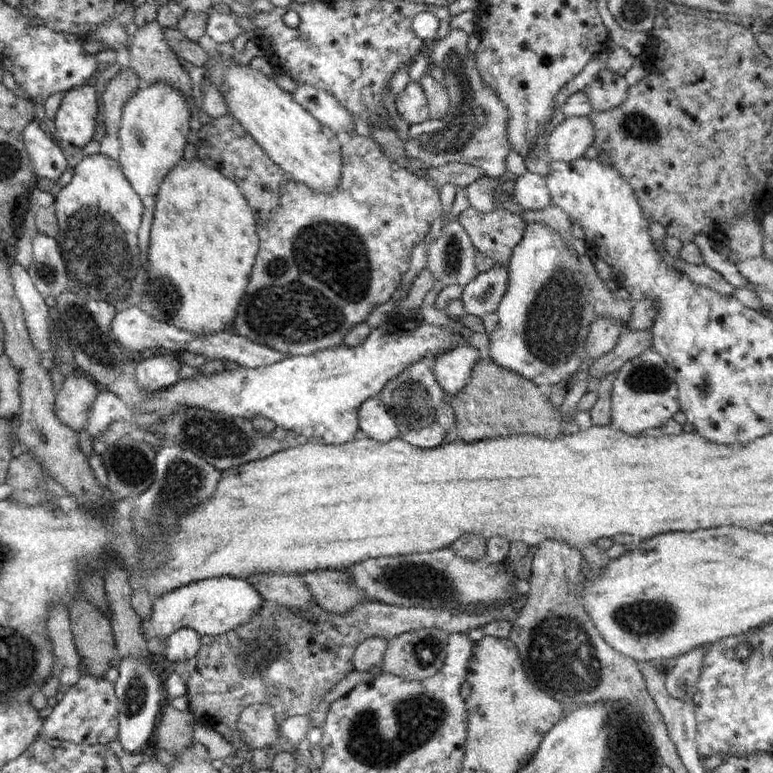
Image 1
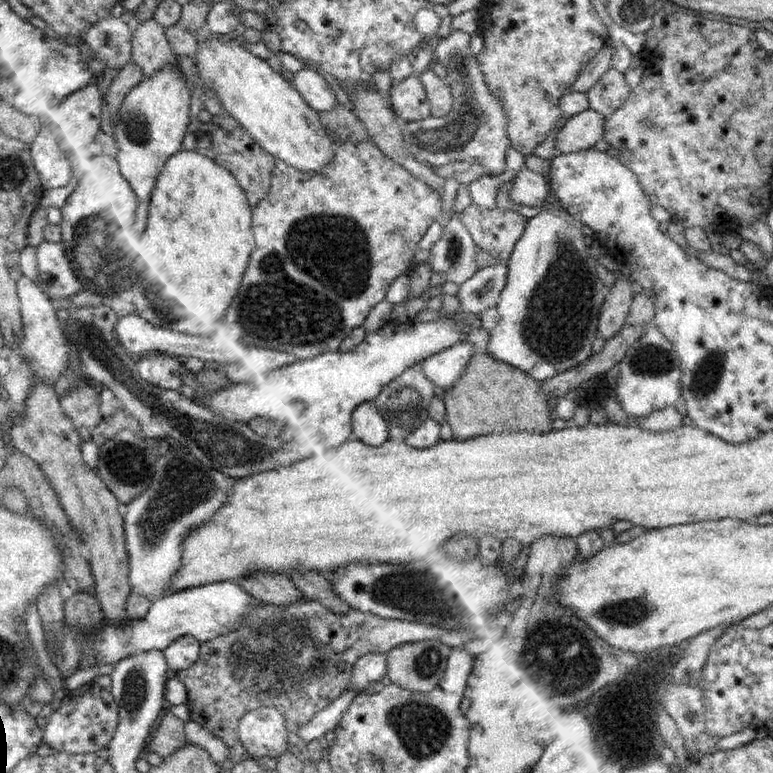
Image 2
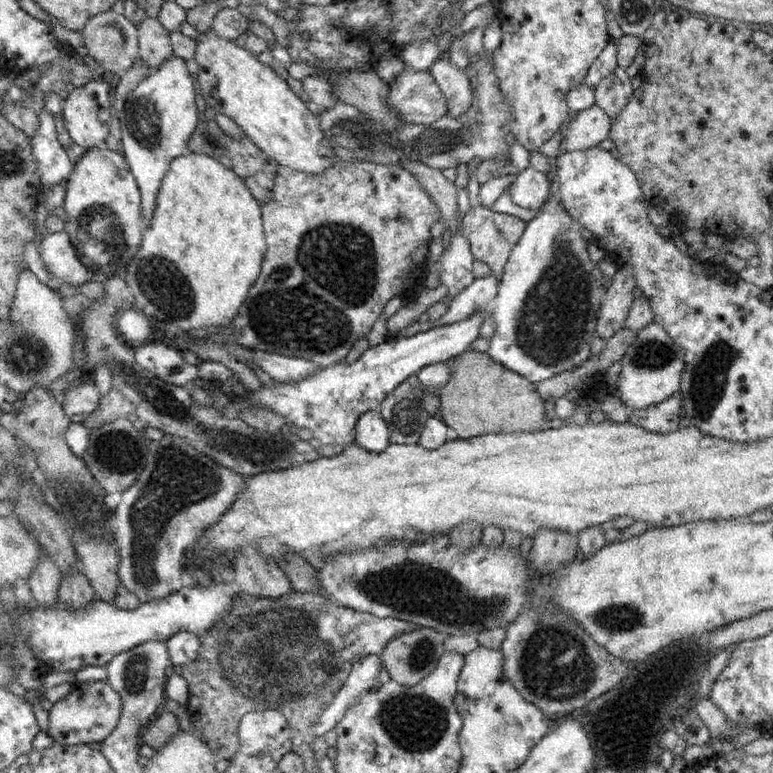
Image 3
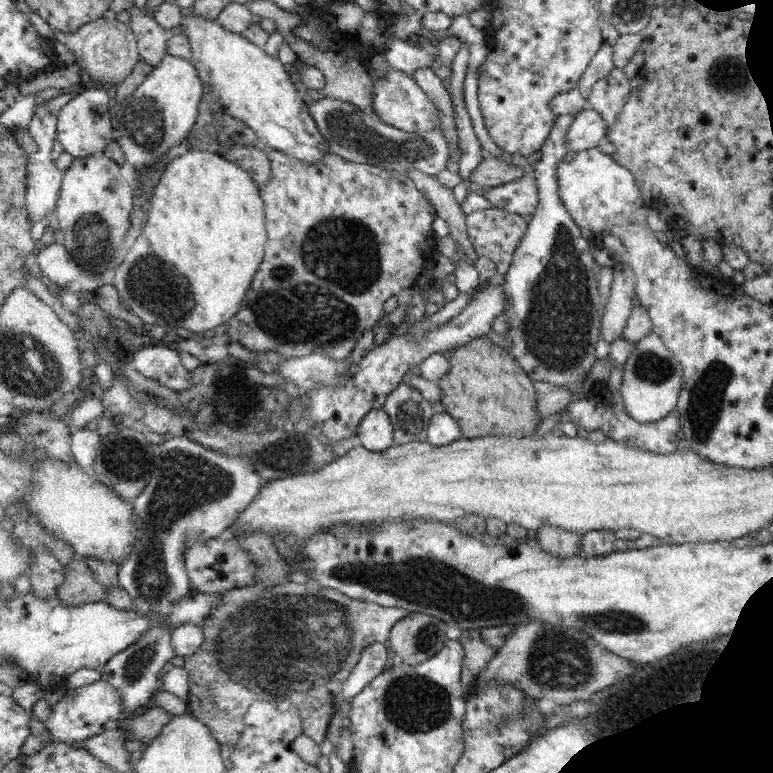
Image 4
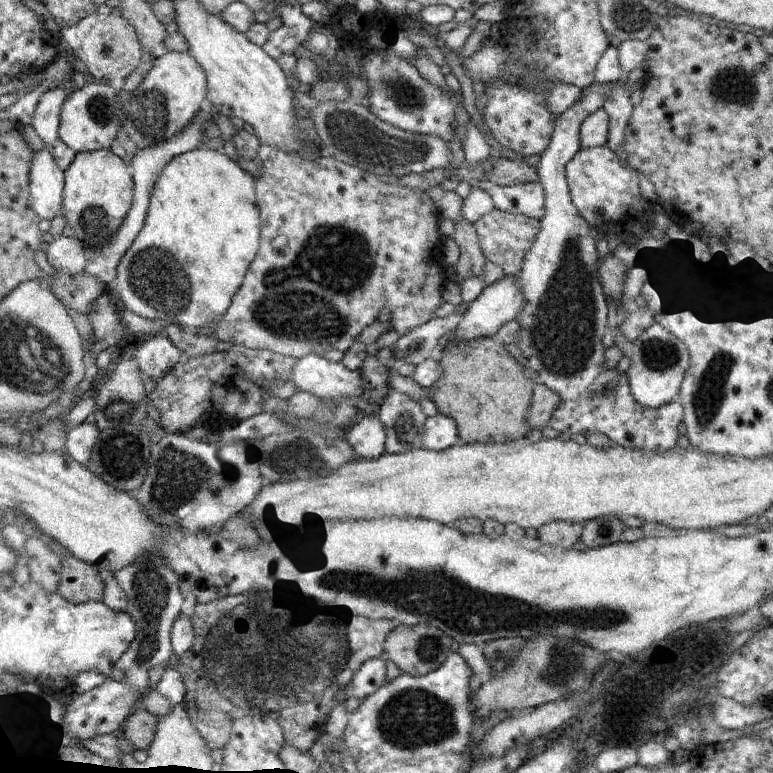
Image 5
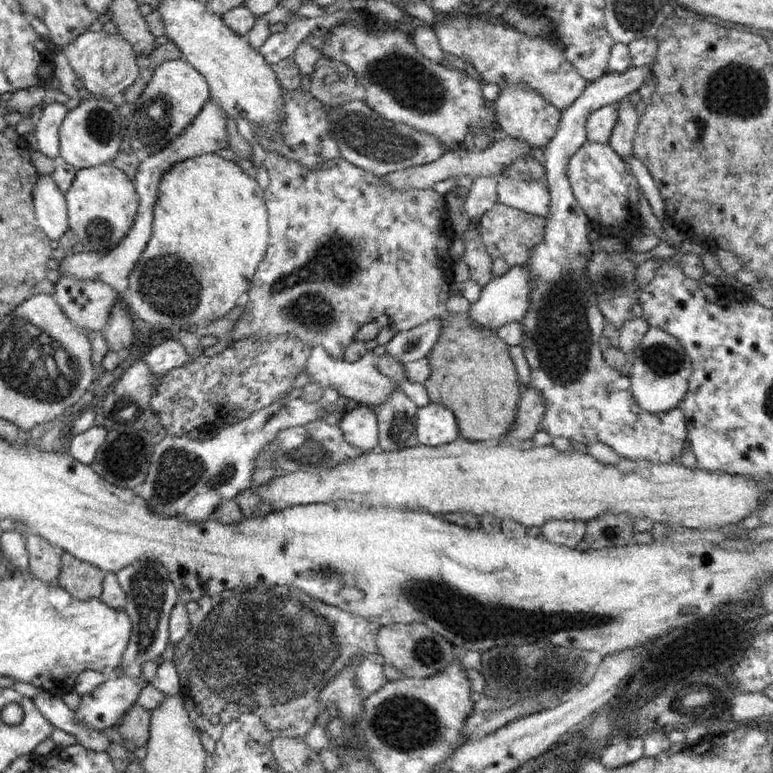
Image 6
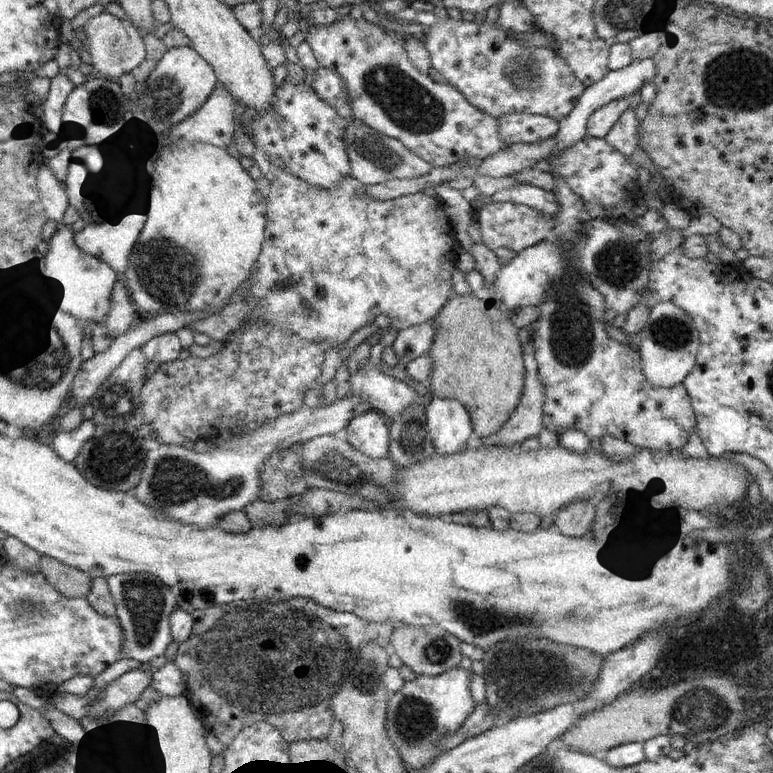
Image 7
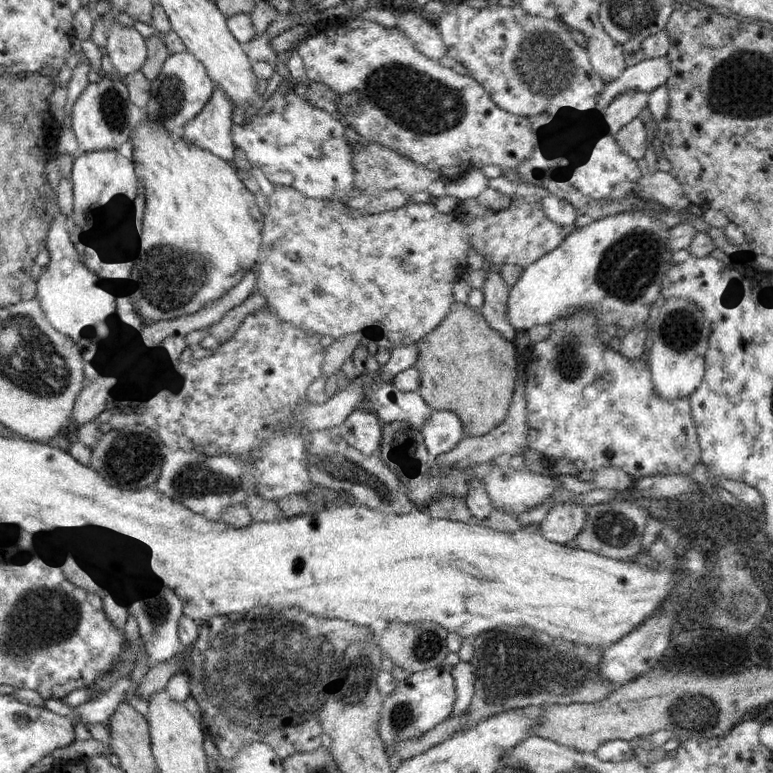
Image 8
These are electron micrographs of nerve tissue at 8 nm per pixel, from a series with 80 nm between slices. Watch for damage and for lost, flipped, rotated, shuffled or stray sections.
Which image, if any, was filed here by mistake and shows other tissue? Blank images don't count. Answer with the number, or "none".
none

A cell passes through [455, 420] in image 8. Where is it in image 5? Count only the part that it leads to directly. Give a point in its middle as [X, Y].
[441, 432]

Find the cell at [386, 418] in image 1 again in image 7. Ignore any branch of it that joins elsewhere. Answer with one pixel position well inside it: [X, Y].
[369, 432]

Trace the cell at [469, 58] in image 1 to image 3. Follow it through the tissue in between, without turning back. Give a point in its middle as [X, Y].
[483, 132]

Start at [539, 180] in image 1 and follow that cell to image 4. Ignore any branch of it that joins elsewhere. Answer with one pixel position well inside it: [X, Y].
[520, 197]

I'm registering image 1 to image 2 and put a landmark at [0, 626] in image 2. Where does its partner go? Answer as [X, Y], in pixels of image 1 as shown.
[4, 620]

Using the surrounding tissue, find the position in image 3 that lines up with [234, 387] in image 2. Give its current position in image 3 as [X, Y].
[234, 383]

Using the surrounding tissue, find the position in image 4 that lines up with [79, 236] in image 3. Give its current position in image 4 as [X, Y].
[69, 248]

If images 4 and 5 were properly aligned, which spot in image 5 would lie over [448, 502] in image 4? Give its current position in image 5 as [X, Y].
[444, 509]

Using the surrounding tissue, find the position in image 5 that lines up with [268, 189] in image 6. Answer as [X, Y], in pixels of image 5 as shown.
[263, 185]

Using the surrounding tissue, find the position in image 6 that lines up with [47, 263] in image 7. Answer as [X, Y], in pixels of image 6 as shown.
[52, 286]

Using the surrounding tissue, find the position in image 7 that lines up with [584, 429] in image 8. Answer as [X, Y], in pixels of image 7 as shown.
[592, 410]

